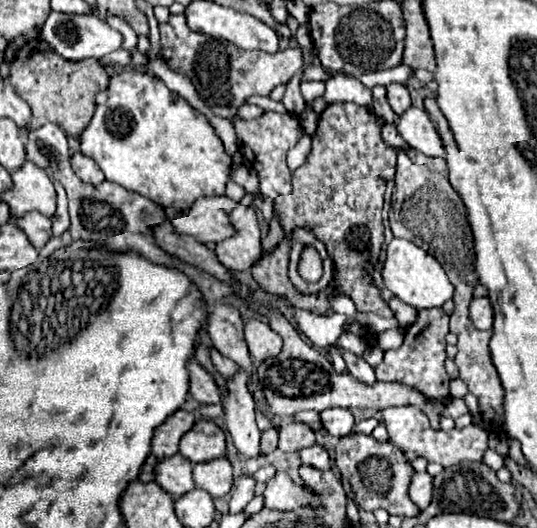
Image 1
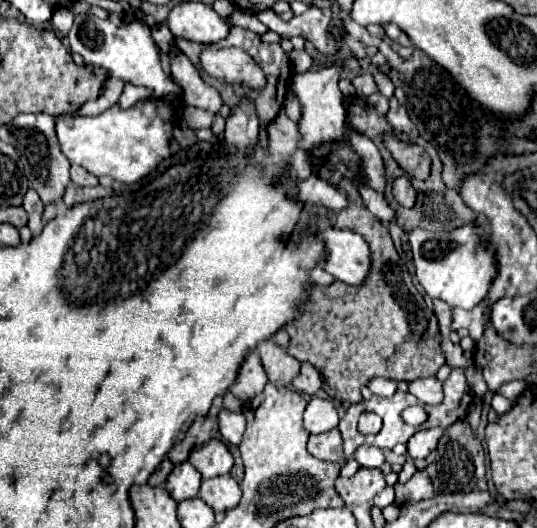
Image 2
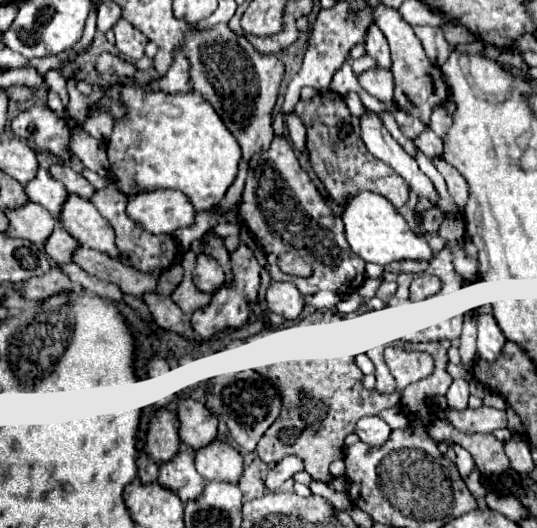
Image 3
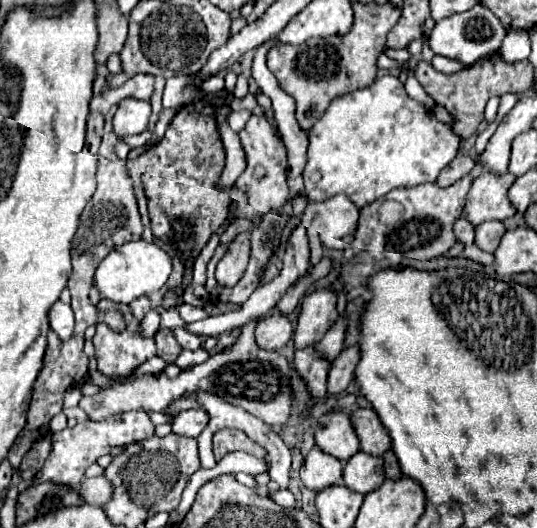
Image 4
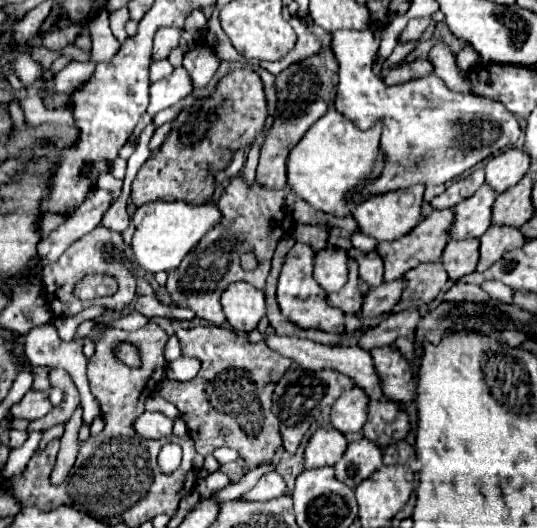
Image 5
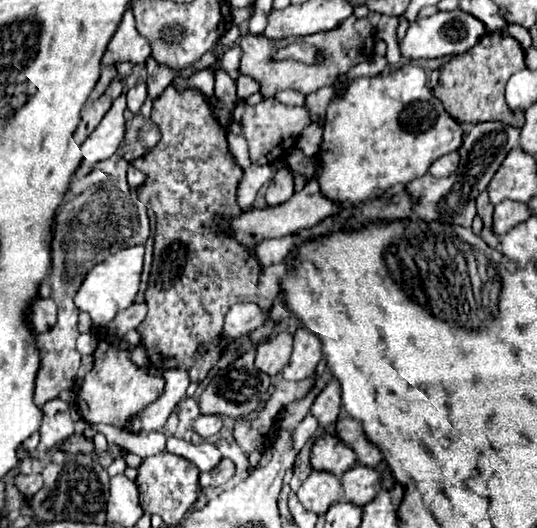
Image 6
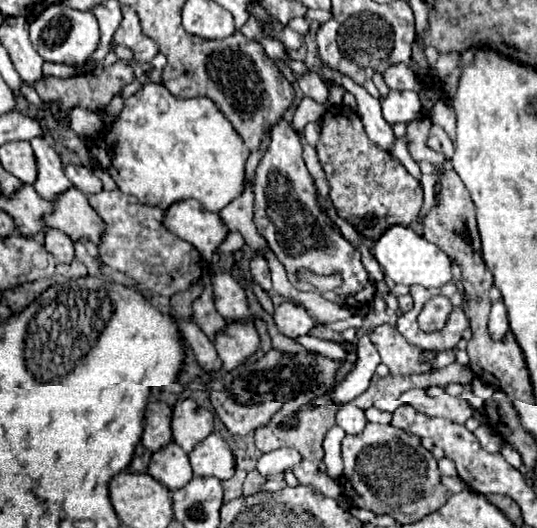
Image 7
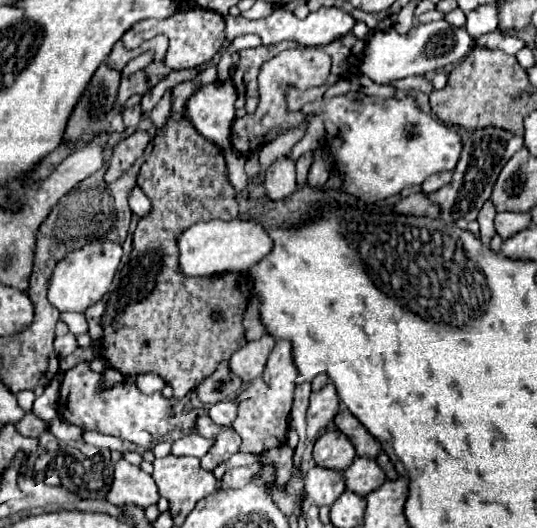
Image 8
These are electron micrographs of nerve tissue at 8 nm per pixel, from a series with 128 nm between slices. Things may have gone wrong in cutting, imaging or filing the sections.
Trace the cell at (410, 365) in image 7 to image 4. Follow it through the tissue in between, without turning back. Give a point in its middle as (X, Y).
(170, 350)

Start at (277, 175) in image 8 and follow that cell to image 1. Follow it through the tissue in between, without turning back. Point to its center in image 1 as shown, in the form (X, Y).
(242, 248)

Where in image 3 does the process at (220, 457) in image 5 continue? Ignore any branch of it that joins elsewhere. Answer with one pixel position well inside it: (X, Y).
(289, 465)

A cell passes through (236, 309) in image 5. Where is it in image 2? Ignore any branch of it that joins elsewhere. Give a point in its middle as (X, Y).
(280, 370)

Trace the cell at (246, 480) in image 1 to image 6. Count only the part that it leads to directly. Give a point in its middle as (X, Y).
(307, 520)

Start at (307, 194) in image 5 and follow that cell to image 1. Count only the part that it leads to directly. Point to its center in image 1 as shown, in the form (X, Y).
(145, 139)

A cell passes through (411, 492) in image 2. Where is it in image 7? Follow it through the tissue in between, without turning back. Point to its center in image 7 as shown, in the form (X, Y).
(453, 484)

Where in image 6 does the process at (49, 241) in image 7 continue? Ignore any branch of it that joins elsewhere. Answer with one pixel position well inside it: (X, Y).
(507, 215)

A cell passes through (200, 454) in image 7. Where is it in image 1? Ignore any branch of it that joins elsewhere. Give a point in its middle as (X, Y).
(214, 476)

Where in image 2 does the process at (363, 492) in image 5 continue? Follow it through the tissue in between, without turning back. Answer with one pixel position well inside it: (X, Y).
(156, 527)

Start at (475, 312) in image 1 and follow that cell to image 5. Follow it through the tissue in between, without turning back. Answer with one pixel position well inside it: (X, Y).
(42, 346)

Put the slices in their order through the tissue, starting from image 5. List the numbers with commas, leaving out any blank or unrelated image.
5, 3, 7, 4, 1, 6, 8, 2

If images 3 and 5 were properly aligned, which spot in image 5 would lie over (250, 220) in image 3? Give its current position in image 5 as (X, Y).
(284, 229)

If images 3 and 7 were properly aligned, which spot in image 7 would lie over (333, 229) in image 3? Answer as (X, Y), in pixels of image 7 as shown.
(347, 241)

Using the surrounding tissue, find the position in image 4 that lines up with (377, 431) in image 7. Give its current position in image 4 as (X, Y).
(156, 435)

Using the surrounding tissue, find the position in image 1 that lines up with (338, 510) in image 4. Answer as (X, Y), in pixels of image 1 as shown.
(198, 509)

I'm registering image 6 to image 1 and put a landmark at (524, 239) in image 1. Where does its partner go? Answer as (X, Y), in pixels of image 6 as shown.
(12, 244)

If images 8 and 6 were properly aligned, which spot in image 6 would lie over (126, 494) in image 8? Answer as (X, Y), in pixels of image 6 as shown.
(124, 505)

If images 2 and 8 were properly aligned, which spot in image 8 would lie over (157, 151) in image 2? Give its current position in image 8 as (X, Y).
(368, 155)

